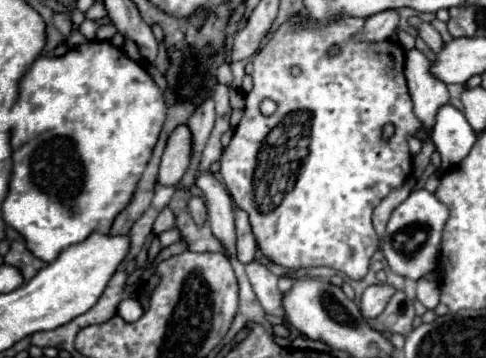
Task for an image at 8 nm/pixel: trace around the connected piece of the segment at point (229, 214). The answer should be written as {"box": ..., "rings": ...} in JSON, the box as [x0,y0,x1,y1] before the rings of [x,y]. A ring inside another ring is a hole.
{"box":[196,174,236,258],"rings":[[[202,174],[196,180],[196,186],[202,190],[206,200],[212,234],[222,242],[226,256],[236,258],[236,230],[234,230],[234,210],[230,194],[226,192],[224,184],[220,184],[212,174]]]}

